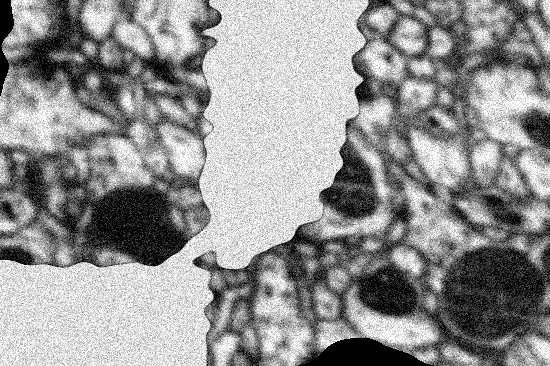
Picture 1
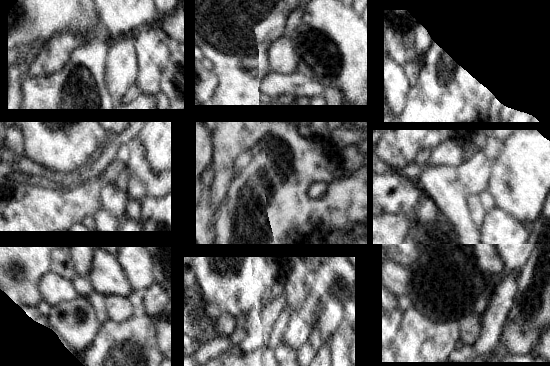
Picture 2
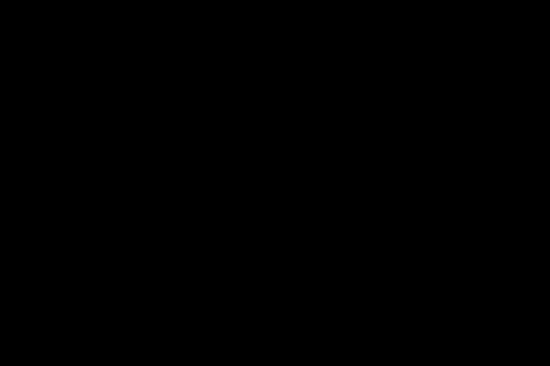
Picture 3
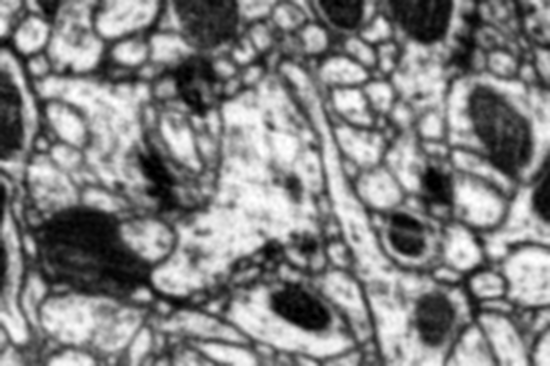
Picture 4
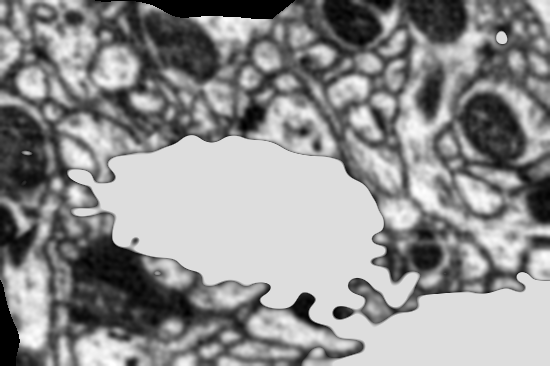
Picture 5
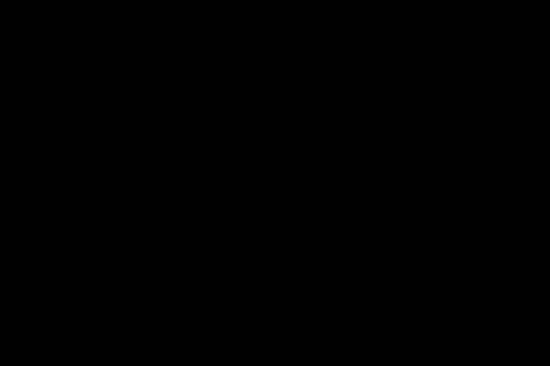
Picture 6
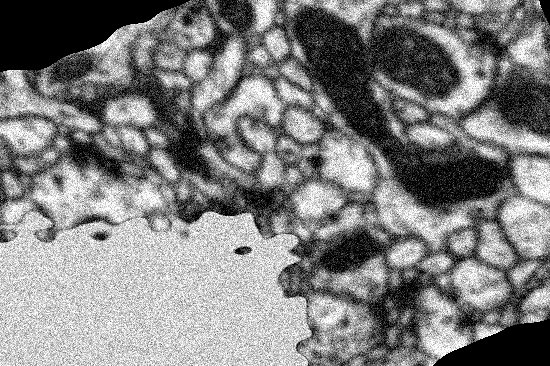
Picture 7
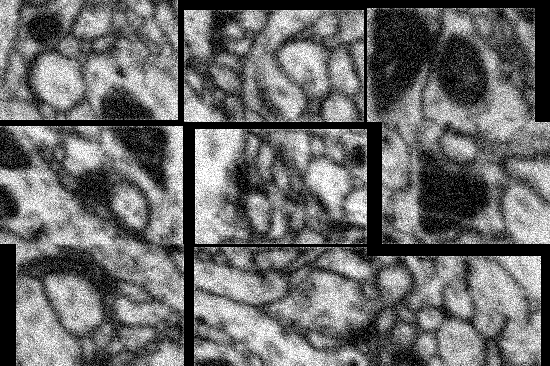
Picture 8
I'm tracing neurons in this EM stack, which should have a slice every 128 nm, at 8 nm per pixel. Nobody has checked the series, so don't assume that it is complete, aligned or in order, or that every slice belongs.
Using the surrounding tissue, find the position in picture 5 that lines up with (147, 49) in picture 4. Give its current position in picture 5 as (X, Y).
(148, 101)

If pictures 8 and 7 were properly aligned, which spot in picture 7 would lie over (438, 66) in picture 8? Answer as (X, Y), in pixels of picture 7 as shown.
(381, 56)

